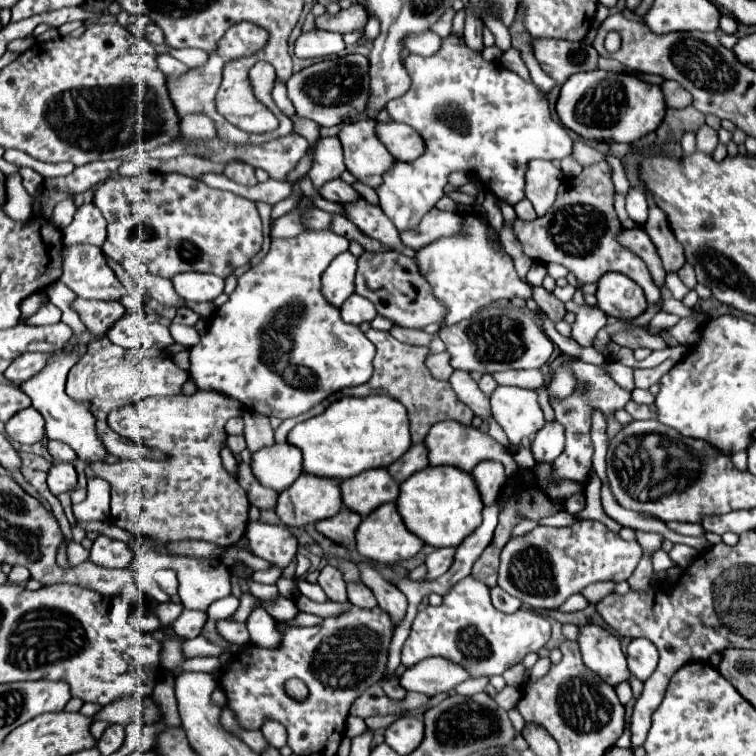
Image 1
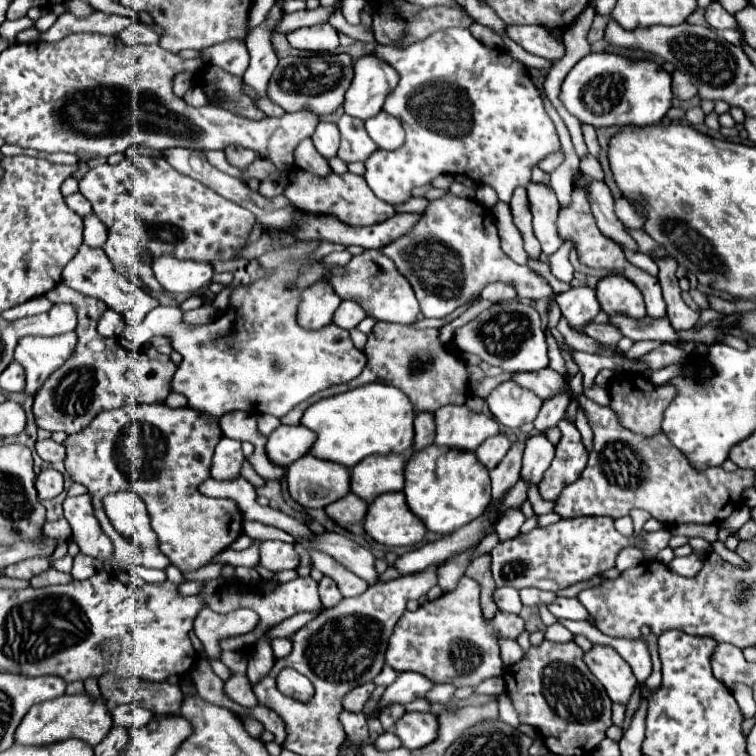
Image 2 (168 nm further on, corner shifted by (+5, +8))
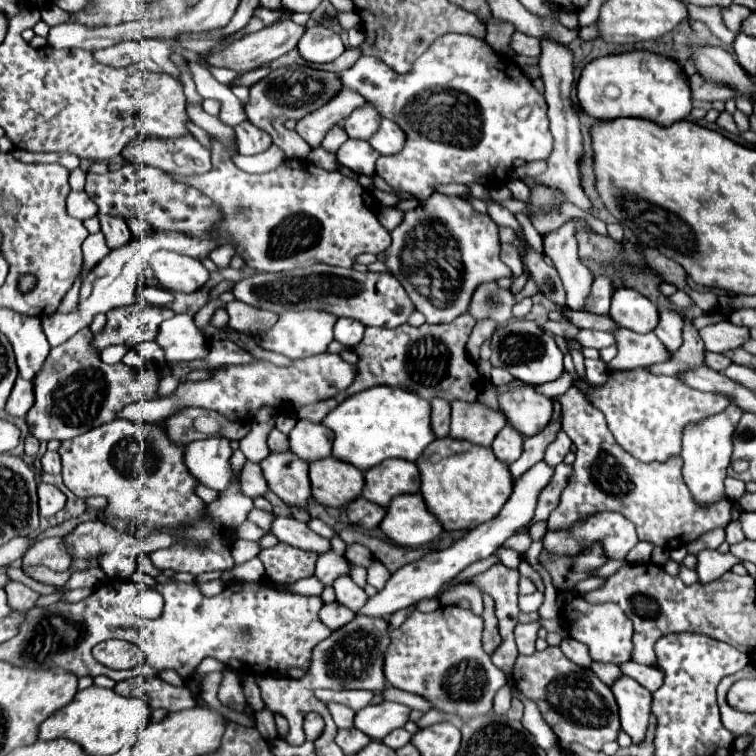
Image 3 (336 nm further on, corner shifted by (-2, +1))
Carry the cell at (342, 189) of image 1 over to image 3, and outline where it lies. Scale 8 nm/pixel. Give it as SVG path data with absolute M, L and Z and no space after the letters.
M306 65L280 67L276 71L270 71L264 79L250 87L250 97L244 111L248 121L266 131L272 137L273 143L286 153L286 158L306 159L311 147L294 130L284 127L284 123L288 119L302 119L304 115L312 113L314 109L330 101L330 97L334 97L340 91L340 87L342 85L336 73L318 71Z

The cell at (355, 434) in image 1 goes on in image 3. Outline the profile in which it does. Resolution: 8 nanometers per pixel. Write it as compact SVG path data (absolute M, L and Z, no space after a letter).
M388 385L354 393L322 423L334 431L332 455L342 461L352 461L360 471L392 457L415 462L426 445L436 439L430 427L430 403L406 389Z

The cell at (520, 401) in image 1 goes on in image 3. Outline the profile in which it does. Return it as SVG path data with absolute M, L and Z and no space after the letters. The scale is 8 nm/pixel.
M510 385L508 391L500 393L500 409L508 417L508 423L526 437L540 433L552 419L552 399L538 393L532 385Z

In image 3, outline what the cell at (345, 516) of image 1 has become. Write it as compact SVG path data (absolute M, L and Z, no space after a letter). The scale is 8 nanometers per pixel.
M358 497L356 501L352 501L348 505L348 517L354 525L360 525L362 529L376 529L380 525L380 521L384 519L386 515L386 509L364 499L364 497Z

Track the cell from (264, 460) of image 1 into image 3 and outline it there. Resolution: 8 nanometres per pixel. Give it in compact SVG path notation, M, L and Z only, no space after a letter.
M300 419L290 433L290 449L306 461L316 461L332 455L334 433L322 423Z

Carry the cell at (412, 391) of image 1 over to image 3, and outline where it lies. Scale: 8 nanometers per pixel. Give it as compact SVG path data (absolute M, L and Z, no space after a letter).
M468 313L444 325L424 323L420 327L412 327L404 323L396 329L368 327L364 339L352 347L352 351L358 353L358 363L356 363L358 375L354 383L348 389L344 389L344 393L338 393L330 399L322 399L314 405L300 407L298 417L310 421L322 421L344 399L348 399L358 391L370 389L374 385L406 387L408 391L418 393L426 401L432 401L434 397L444 397L448 401L456 401L456 399L476 401L482 389L482 375L466 355L466 341L472 333L472 327L474 321Z

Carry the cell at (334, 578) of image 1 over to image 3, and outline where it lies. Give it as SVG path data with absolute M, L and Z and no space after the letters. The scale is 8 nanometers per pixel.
M330 603L330 605L324 605L320 609L320 621L330 629L330 631L338 631L340 627L344 627L346 623L350 623L356 615L350 611L350 609L344 609L342 605L336 605Z

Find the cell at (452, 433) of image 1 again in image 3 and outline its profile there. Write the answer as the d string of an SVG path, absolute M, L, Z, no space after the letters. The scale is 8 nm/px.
M454 401L450 437L472 441L476 445L492 445L498 431L506 425L500 409L490 409L478 401Z

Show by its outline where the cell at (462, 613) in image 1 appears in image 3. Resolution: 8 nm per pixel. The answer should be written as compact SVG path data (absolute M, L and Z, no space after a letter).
M448 605L436 609L434 613L412 611L400 629L390 631L390 645L384 653L384 677L392 687L422 695L432 703L432 709L444 711L448 715L456 715L460 719L486 715L492 709L492 699L496 691L504 687L508 679L492 663L490 655L484 653L480 637L482 637L482 617L474 615L470 609Z

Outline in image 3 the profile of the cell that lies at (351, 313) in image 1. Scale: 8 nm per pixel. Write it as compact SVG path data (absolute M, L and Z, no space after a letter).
M338 319L334 325L334 339L346 347L358 345L362 341L364 335L364 325L360 325L360 321L352 321L352 319Z

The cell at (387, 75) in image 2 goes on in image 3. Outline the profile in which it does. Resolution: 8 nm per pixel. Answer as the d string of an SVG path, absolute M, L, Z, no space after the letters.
M366 103L364 109L352 113L346 119L344 131L348 133L350 139L360 139L360 141L368 141L372 137L372 133L378 129L380 125L380 115L376 113L376 109L372 107L372 103Z

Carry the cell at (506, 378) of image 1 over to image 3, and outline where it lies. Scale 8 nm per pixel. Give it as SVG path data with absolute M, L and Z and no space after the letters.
M568 389L558 399L564 409L562 429L576 445L576 461L572 465L572 475L568 479L568 485L562 491L560 505L554 509L554 513L548 519L550 529L564 529L564 525L572 525L572 521L578 521L580 517L586 517L596 511L618 511L636 525L640 541L648 541L654 547L672 549L674 545L682 545L682 543L686 545L686 543L696 541L706 531L728 525L728 519L730 519L730 501L728 499L720 501L716 507L710 507L710 509L700 509L692 501L692 495L688 493L688 487L682 476L682 459L680 457L670 457L664 463L644 465L642 461L636 461L632 455L628 455L624 449L620 449L620 445L616 445L610 429L606 427L604 415L598 409L592 409L592 405L588 405L588 401L584 401L584 395L578 389Z

